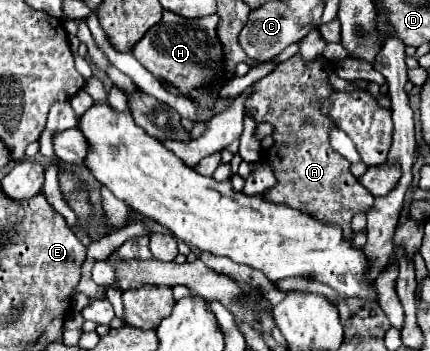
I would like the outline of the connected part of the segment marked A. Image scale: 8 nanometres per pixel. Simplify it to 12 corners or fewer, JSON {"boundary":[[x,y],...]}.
{"boundary":[[296,54],[244,108],[274,128],[264,200],[354,234],[374,196],[330,146],[336,64]]}

